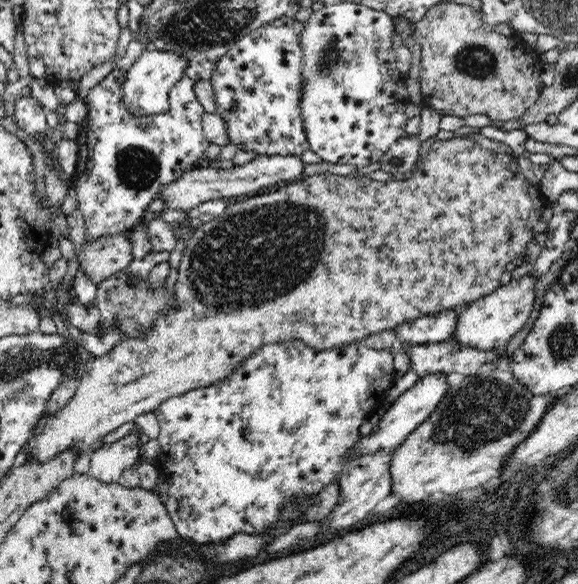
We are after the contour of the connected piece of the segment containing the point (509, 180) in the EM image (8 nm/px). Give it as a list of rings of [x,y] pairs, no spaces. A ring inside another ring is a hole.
[[[453,138],[449,141],[436,140],[429,145],[429,153],[423,159],[420,168],[410,178],[381,182],[357,173],[346,176],[333,173],[320,173],[304,176],[301,181],[277,188],[273,192],[254,194],[240,198],[240,202],[230,204],[219,217],[201,224],[189,234],[185,248],[182,251],[181,266],[178,268],[176,282],[173,286],[173,301],[165,309],[159,311],[153,325],[139,335],[121,341],[101,357],[92,357],[85,369],[73,397],[61,407],[53,411],[53,415],[44,412],[18,458],[18,464],[47,463],[55,459],[65,450],[81,456],[87,456],[98,441],[102,441],[107,433],[115,431],[127,421],[134,421],[139,415],[156,410],[161,403],[173,396],[183,395],[192,389],[199,389],[228,379],[228,377],[257,350],[281,342],[299,341],[314,350],[329,350],[340,348],[349,343],[363,340],[371,333],[379,333],[385,329],[393,329],[403,322],[417,319],[419,316],[440,314],[442,311],[457,309],[457,306],[469,304],[489,293],[493,293],[501,285],[501,275],[505,265],[519,257],[529,241],[537,233],[545,233],[549,220],[556,212],[556,205],[547,201],[537,185],[531,184],[517,166],[517,159],[512,154],[489,152],[476,142],[467,138]]]

